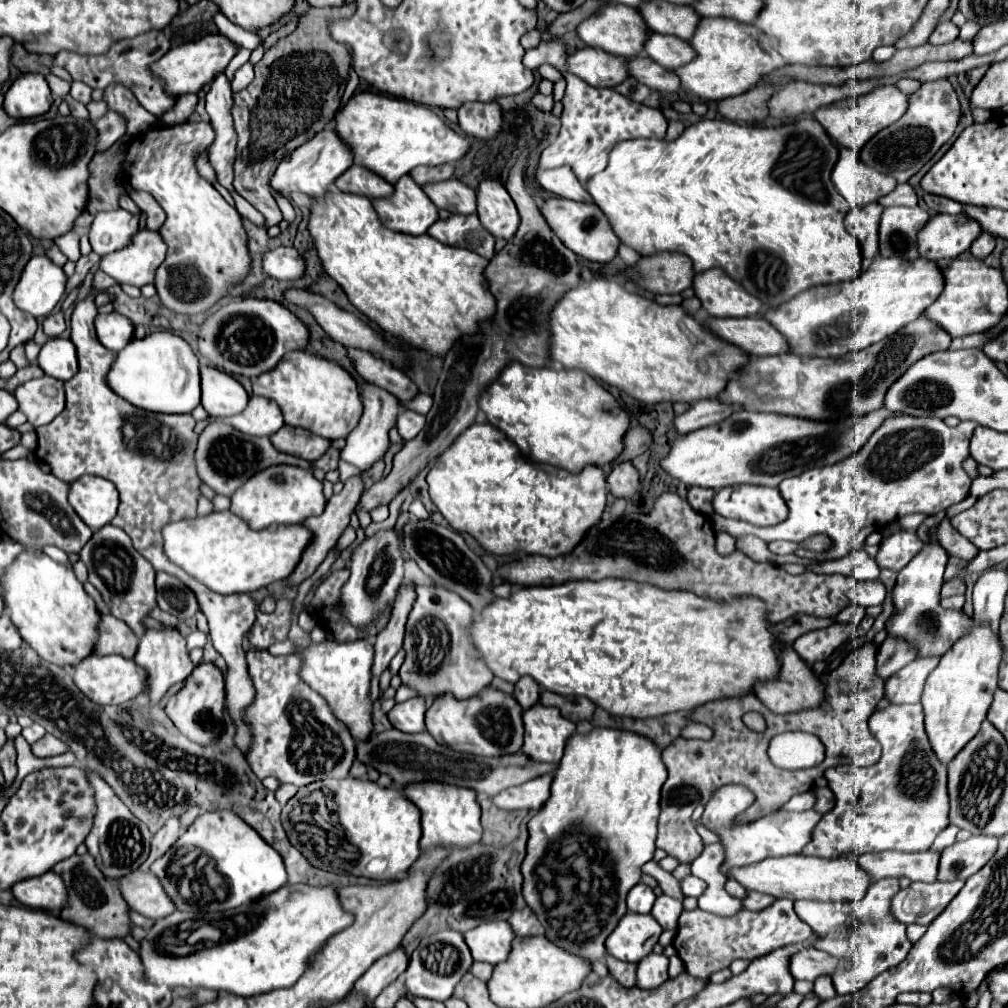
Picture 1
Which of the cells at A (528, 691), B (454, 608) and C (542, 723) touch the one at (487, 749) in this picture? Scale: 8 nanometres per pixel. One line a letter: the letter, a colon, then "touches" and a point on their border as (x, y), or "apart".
A: touches (517, 702)
B: touches (460, 699)
C: touches (523, 730)

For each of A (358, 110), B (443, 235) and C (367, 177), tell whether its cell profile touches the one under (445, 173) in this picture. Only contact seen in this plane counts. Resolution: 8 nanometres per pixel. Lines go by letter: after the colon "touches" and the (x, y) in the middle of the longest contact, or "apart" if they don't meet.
A: touches (430, 166)
B: apart
C: apart

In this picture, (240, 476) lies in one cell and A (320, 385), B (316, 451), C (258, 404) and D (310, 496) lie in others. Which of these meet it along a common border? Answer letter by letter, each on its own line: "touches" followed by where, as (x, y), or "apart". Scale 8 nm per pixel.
A: apart
B: touches (289, 453)
C: touches (244, 432)
D: touches (271, 466)

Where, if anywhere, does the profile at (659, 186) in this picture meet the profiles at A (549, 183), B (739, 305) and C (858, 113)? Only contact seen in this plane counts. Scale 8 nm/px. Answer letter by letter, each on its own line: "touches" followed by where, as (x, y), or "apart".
A: touches (587, 192)
B: touches (734, 281)
C: touches (826, 130)

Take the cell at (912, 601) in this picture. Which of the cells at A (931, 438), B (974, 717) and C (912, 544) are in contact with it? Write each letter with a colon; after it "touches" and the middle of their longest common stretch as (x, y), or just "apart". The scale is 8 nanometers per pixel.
A: touches (936, 512)
B: touches (958, 638)
C: touches (917, 553)

